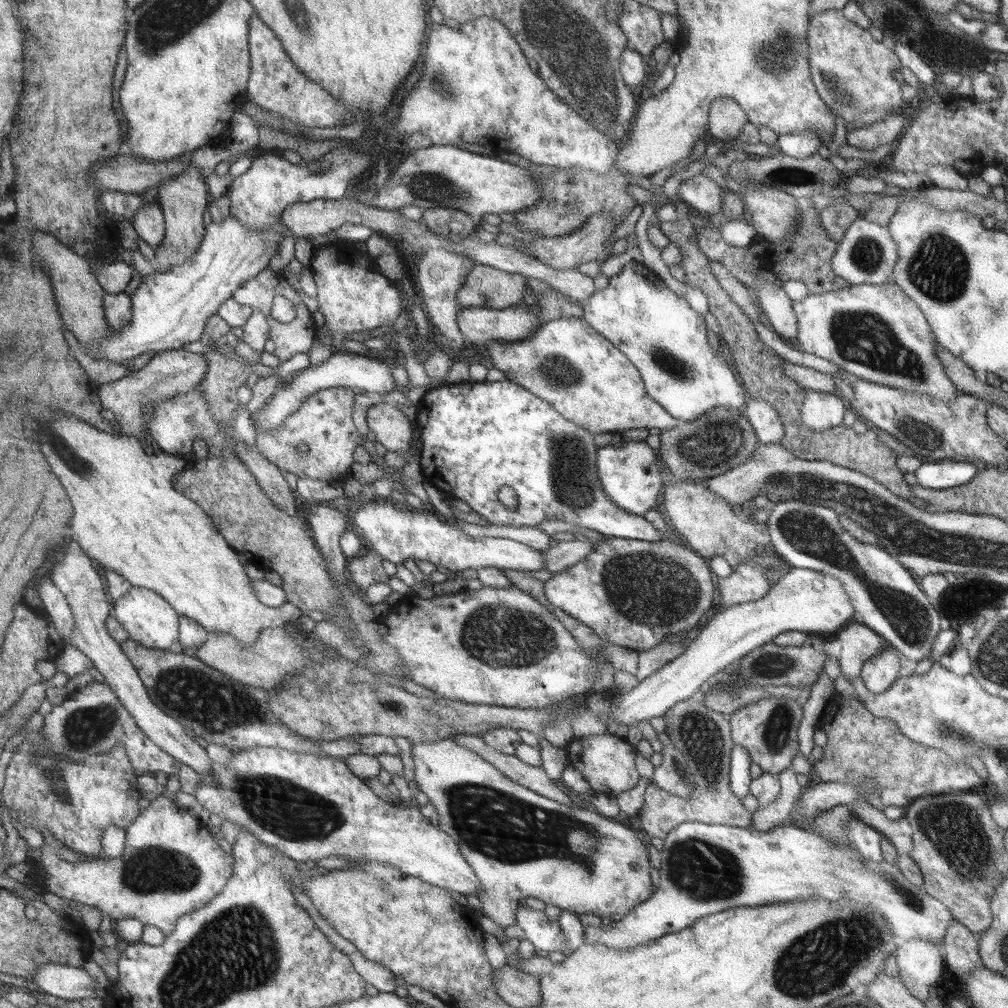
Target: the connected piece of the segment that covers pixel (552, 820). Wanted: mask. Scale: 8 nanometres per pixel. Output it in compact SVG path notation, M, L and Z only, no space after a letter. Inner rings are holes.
M447 738L437 740L432 743L418 743L411 742L412 749L410 750L410 758L414 764L414 781L413 786L415 790L426 794L430 799L436 811L438 811L438 822L440 829L447 832L454 840L456 840L463 856L471 862L472 868L475 870L476 876L480 880L480 891L478 891L478 898L481 902L481 908L478 911L480 917L488 918L500 927L508 927L517 924L517 912L520 904L523 904L526 898L538 898L547 905L552 904L558 906L562 910L572 912L578 916L583 914L592 914L597 917L606 917L613 922L624 919L635 907L642 904L644 901L650 899L652 896L652 882L650 882L650 860L648 860L648 850L646 846L640 842L638 834L630 828L624 828L622 824L614 822L613 819L605 818L597 811L590 812L590 810L582 809L578 806L572 807L570 805L559 804L558 801L551 800L544 797L540 793L533 792L531 789L525 788L523 785L512 781L510 777L504 776L500 769L495 765L488 763L483 757L472 752L471 749L465 749L463 745L456 743L454 739Z

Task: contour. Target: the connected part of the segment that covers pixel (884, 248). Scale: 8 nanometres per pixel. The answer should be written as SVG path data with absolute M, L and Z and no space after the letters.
M859 216L846 229L844 237L840 240L832 268L836 275L846 279L850 285L881 285L890 283L895 278L897 262L899 262L899 245L892 237L891 230Z

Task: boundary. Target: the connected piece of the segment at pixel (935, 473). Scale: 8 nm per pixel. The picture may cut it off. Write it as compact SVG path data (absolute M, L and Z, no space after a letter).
M924 461L916 470L916 481L924 488L946 490L962 486L970 482L978 474L981 466L970 462L951 461Z

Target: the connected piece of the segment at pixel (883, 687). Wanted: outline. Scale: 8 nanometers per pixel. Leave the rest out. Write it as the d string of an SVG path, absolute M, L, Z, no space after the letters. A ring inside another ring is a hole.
M884 641L884 650L864 662L860 677L870 692L880 694L887 691L899 677L901 652Z

